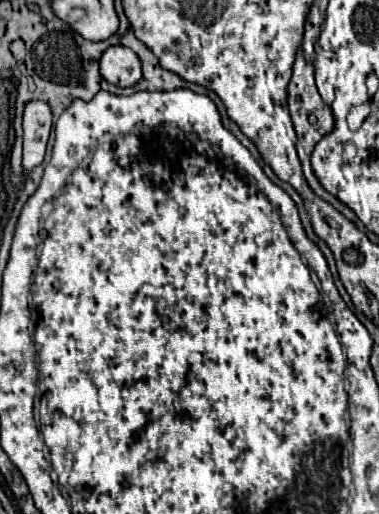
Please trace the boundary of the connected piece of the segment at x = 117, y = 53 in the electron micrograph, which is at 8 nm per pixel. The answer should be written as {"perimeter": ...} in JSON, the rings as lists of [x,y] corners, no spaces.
{"perimeter":[[[110,46],[100,58],[100,74],[114,86],[134,86],[142,78],[140,58],[126,46]]]}

